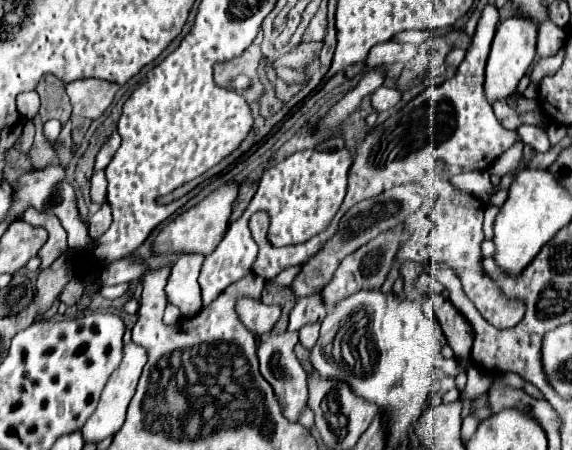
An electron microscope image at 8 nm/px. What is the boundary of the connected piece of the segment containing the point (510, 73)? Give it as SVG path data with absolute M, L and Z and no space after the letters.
M516 16L506 18L504 22L498 24L496 36L492 40L492 48L486 64L486 80L484 80L484 94L490 104L496 100L504 100L516 92L520 78L526 74L526 70L530 68L536 56L536 28L538 26L532 20L526 18L522 20Z

